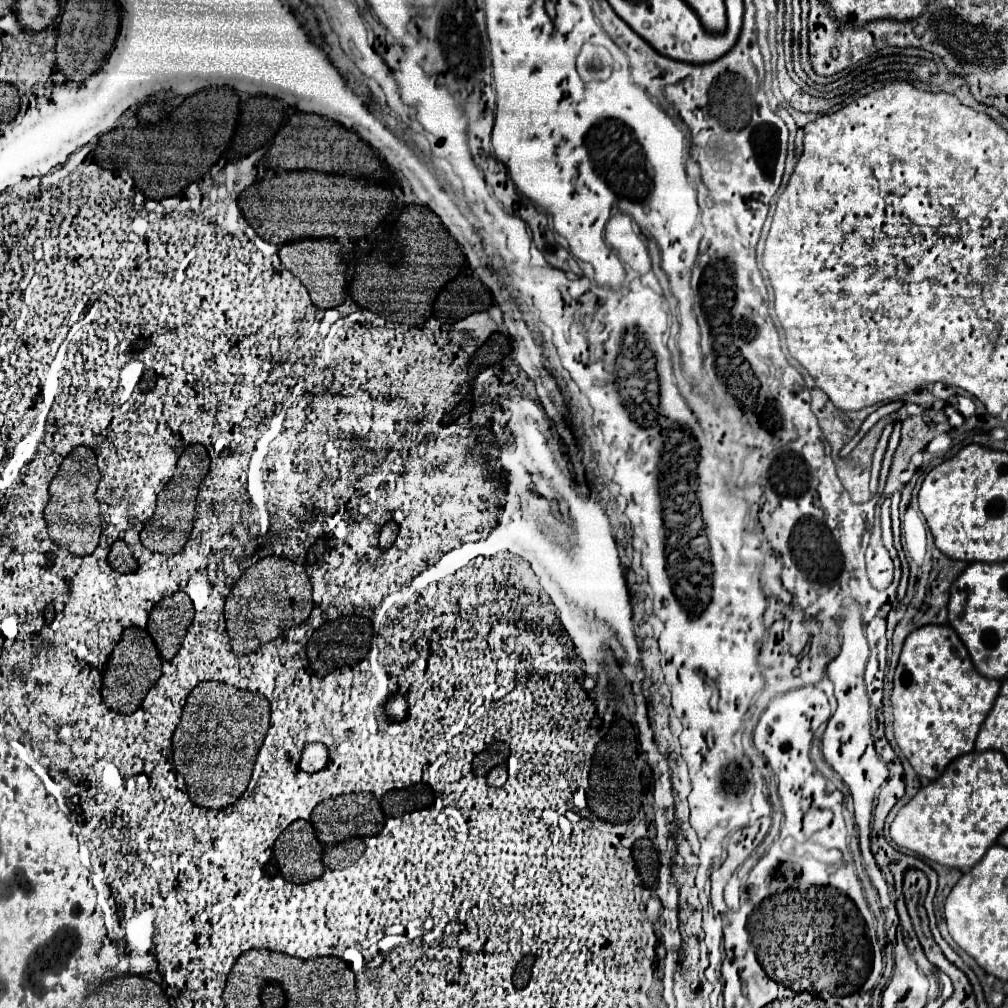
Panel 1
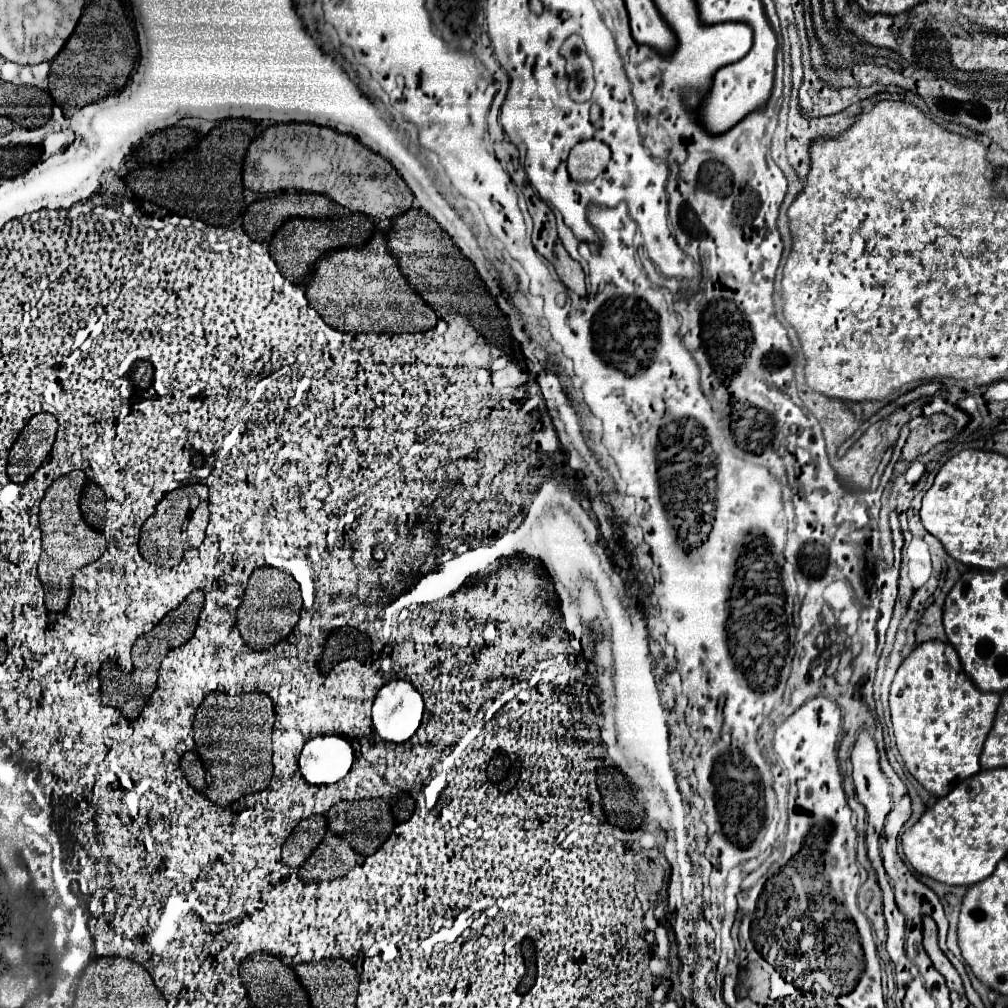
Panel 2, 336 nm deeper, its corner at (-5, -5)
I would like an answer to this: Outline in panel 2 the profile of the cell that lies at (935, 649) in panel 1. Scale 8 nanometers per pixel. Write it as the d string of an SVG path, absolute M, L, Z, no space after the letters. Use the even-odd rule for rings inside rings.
M928 641L918 645L904 665L896 671L890 685L890 715L896 737L896 747L902 755L904 765L912 777L934 797L946 797L960 781L976 775L980 771L980 753L988 731L992 729L996 709L1000 705L998 693L984 693L972 685L968 675L960 665L960 657L950 643Z

